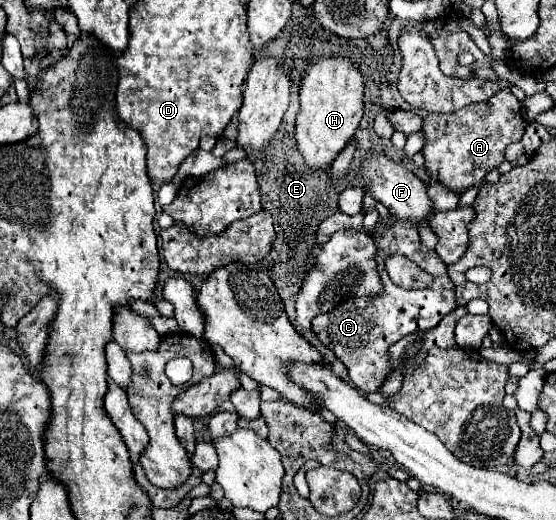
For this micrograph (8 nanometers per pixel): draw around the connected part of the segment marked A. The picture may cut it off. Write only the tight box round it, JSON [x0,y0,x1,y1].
[417,90,527,194]

